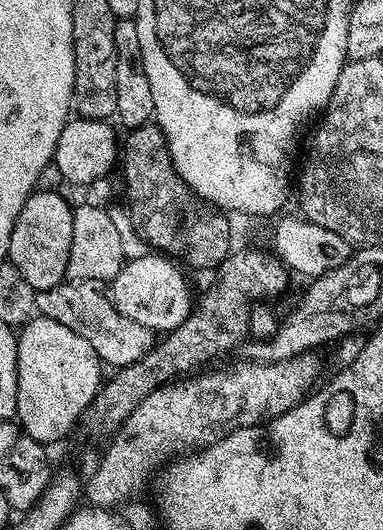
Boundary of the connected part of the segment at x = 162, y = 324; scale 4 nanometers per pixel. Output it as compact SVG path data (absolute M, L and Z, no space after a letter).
M148 255L152 256L131 257L110 281L112 305L130 322L138 322L138 326L146 326L154 334L167 334L186 322L194 307L194 295L188 289L185 273L169 257Z

